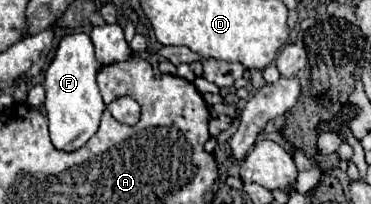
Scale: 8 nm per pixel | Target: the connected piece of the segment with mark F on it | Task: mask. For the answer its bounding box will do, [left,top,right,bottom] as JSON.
[45,34,105,152]

